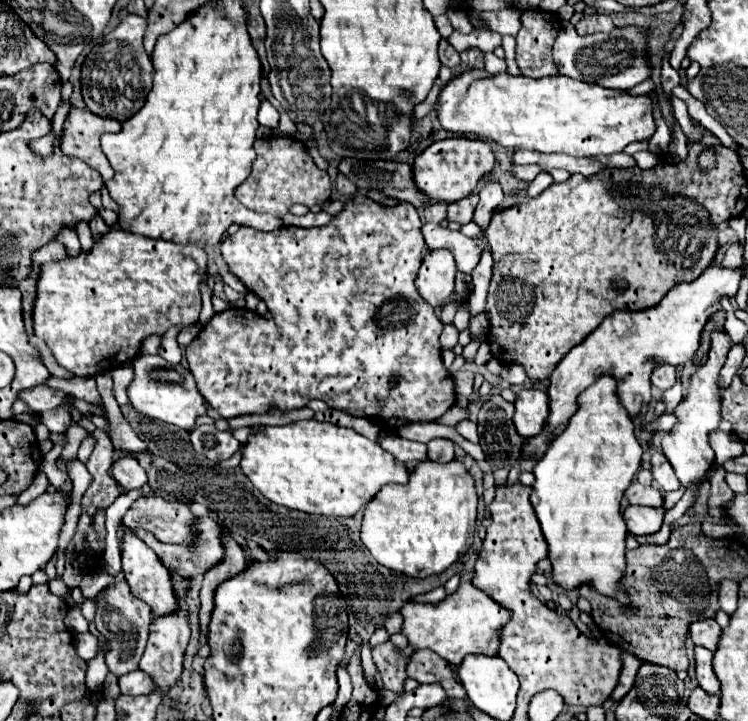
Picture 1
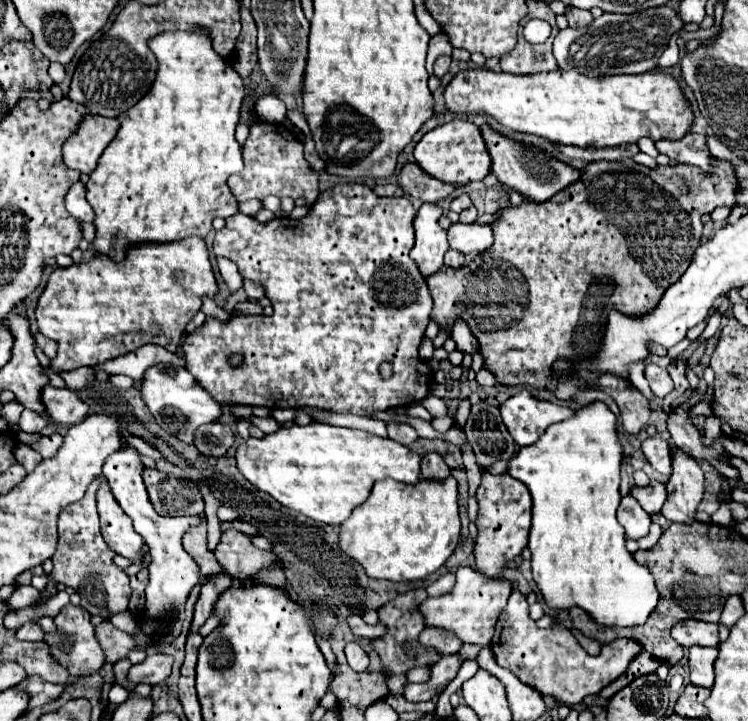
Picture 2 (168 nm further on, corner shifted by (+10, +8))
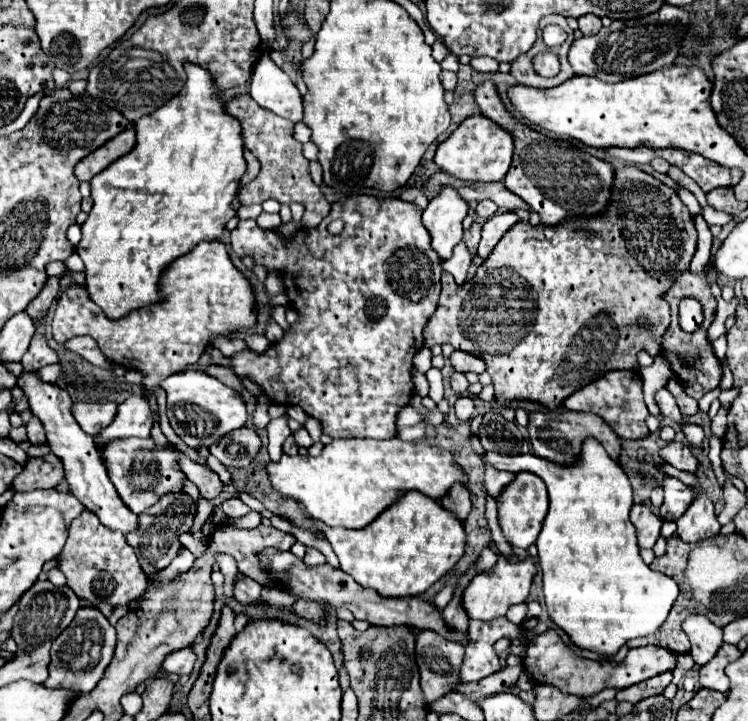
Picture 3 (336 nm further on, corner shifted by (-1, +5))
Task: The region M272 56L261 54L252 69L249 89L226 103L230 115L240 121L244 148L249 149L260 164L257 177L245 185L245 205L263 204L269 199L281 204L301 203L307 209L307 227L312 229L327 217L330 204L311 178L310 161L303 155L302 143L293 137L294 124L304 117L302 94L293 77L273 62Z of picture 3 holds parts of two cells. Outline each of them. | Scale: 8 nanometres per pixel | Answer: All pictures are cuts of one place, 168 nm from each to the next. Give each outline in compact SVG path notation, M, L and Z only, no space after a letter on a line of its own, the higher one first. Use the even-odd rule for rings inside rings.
M261 54L259 61L256 61L255 68L252 69L252 76L247 92L261 107L296 124L302 121L304 117L302 94L299 93L299 89L295 86L293 77L273 62L272 56Z
M247 91L228 101L226 109L240 121L244 148L249 149L260 164L257 177L245 185L245 205L263 204L269 199L275 199L281 204L301 203L307 209L307 227L312 229L319 225L330 212L330 204L311 178L310 161L303 155L303 145L293 137L294 124L258 105Z

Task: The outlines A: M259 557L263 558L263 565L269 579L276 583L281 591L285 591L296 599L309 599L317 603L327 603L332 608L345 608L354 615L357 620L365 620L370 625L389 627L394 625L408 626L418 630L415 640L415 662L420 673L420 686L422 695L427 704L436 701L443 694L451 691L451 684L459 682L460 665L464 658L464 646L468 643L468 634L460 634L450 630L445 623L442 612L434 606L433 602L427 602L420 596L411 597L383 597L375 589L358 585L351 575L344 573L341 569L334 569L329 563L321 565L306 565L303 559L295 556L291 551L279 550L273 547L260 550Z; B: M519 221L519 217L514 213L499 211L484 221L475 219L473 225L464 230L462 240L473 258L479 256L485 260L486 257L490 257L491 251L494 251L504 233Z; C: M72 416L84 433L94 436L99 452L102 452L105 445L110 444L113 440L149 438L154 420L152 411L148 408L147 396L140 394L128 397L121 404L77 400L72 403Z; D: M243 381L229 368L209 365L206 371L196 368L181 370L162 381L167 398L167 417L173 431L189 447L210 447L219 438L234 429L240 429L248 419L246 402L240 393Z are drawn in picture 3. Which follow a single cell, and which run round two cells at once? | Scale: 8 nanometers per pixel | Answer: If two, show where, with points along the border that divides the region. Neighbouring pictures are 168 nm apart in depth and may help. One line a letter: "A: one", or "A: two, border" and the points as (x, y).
A: two, border (418, 630), (431, 628), (448, 639), (459, 642), (463, 646)
B: two, border (483, 221), (481, 224), (481, 236), (475, 247), (476, 255)
C: two, border (118, 404), (113, 419), (93, 435)
D: two, border (205, 372), (213, 375), (239, 393)

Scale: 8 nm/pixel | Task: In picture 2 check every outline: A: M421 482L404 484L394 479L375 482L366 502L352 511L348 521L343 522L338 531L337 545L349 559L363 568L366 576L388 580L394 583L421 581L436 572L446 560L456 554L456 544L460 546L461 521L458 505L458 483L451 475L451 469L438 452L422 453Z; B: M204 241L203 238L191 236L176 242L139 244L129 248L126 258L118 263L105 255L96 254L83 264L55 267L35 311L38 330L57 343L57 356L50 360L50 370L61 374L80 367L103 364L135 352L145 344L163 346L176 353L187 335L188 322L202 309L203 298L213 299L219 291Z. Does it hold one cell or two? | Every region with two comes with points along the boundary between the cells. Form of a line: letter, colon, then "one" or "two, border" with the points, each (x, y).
A: two, border (451, 475), (441, 481), (421, 479)
B: one

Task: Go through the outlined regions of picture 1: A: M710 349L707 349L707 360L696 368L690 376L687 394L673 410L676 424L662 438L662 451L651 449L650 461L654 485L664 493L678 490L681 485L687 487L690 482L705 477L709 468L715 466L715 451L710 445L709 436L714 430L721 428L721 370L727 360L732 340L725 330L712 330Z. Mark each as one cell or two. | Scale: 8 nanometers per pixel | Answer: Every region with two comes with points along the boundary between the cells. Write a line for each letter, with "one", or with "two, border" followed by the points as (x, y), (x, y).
A: two, border (663, 452), (663, 455), (671, 465), (674, 475), (681, 484)

